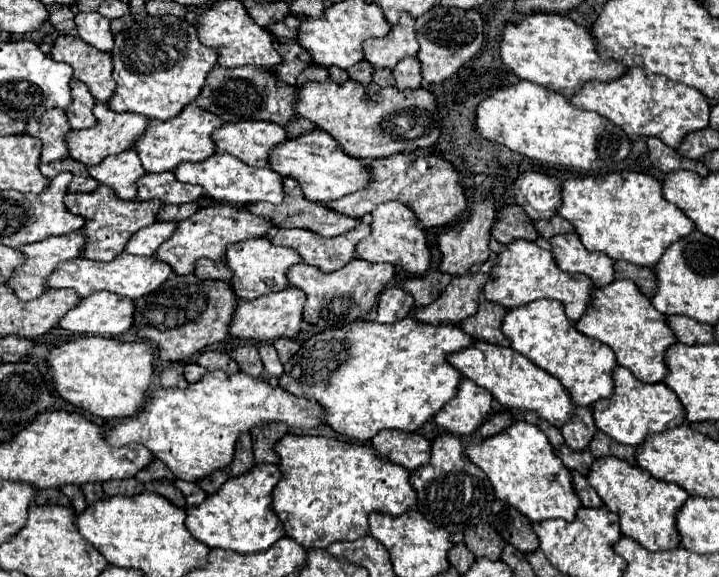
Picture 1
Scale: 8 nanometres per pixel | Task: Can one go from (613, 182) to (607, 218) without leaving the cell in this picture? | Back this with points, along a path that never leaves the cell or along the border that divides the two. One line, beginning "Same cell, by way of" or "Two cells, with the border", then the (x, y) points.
Same cell, by way of (602, 190)

